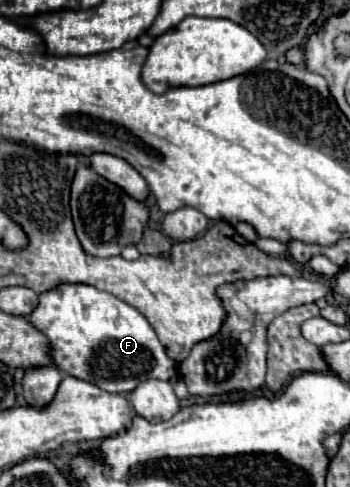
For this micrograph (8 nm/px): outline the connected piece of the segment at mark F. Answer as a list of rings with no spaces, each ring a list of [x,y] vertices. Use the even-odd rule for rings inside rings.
[[[54,287],[40,295],[40,303],[28,319],[52,343],[52,357],[58,367],[104,391],[126,393],[146,379],[170,381],[176,375],[176,361],[168,357],[148,319],[136,307],[96,287]]]

